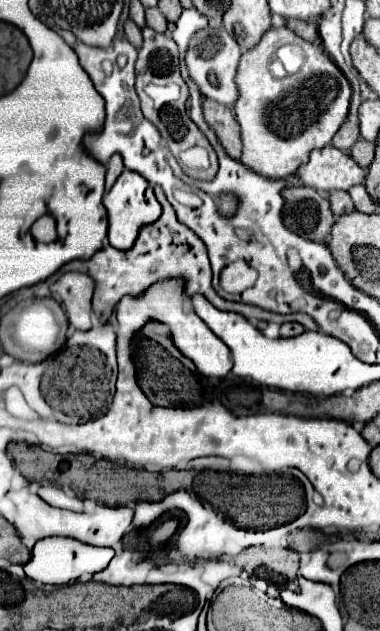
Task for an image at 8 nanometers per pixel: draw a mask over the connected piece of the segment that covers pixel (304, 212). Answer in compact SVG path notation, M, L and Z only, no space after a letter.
M289 187L283 191L283 223L293 233L325 243L329 229L335 223L333 211L329 209L329 199L311 187Z

